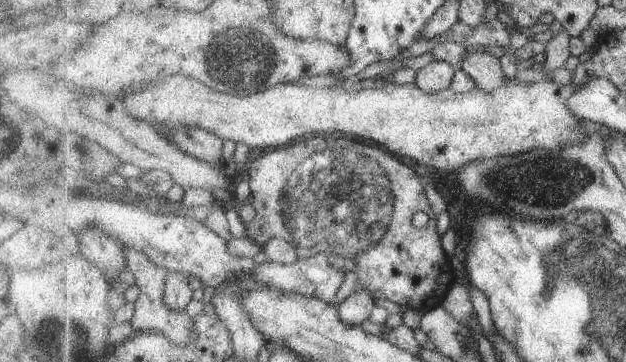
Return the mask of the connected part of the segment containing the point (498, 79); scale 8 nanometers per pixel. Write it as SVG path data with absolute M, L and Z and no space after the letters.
M486 51L469 53L463 62L463 69L474 77L482 90L492 92L507 84L500 57L496 58Z

